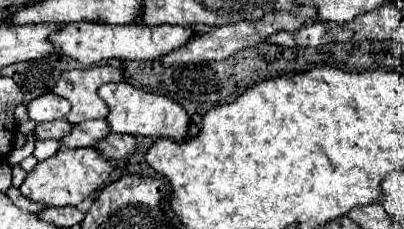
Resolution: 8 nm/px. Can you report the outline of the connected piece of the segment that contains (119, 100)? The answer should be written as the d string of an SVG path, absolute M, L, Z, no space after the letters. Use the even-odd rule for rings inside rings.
M107 83L107 85L101 85L97 91L99 91L99 97L105 101L105 105L109 107L107 123L111 131L129 133L129 135L145 135L145 137L165 137L171 141L185 139L189 117L177 101L165 95L145 93L129 83Z

